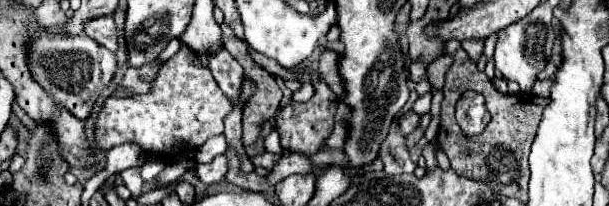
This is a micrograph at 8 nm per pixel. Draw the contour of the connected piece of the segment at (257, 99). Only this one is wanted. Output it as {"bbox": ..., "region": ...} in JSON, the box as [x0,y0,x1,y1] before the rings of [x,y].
{"bbox":[221,23,283,147],"region":[[[223,23],[221,29],[223,29],[223,47],[241,63],[241,67],[245,69],[245,77],[251,77],[257,83],[257,91],[251,97],[251,103],[247,103],[247,107],[243,109],[243,145],[249,147],[259,139],[263,123],[275,119],[283,93],[275,83],[275,77],[269,75],[263,67],[259,67],[251,59],[249,51],[235,37],[231,27]]]}

